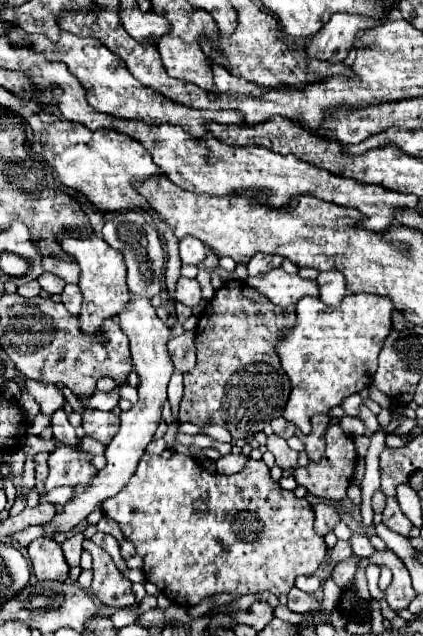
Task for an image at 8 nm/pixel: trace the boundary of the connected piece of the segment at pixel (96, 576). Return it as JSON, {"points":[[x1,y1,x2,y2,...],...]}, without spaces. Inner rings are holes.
{"points":[[83,541,83,549,93,557,93,585,91,593,107,607,131,607,135,605,135,595,131,591,131,581,127,581,105,549,99,549,93,541]]}

